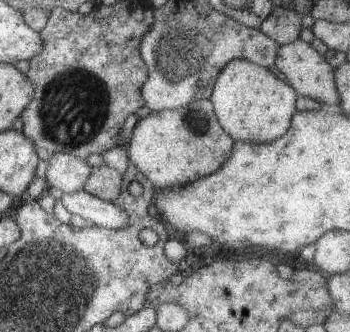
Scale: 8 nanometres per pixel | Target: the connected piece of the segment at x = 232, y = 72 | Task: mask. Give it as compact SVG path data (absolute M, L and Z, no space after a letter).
M229 60L214 79L209 97L219 125L232 141L269 143L289 129L291 116L296 112L296 91L275 78L267 68L247 60Z

